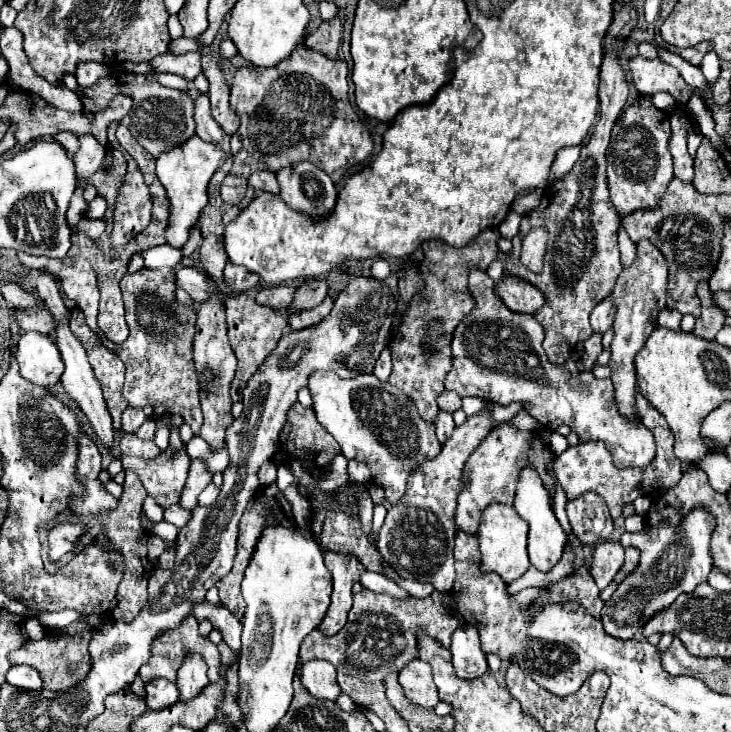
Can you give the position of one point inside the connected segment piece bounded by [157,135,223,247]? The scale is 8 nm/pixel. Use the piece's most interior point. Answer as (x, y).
(185, 172)

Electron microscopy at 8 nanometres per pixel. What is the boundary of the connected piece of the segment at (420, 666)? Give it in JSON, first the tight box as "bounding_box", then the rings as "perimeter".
{"bounding_box":[399,659,439,709],"perimeter":[[[415,659],[405,665],[405,669],[399,673],[399,683],[403,685],[407,697],[425,709],[433,709],[439,703],[439,693],[433,683],[433,671],[431,665]]]}

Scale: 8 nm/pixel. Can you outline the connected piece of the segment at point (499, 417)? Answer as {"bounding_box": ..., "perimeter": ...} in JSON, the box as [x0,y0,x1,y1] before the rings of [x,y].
{"bounding_box":[493,403,525,425],"perimeter":[[[495,403],[495,409],[493,409],[493,413],[495,413],[495,425],[497,425],[499,421],[509,421],[509,419],[513,419],[519,411],[525,411],[525,407],[523,407],[521,403],[513,403],[513,405],[507,405],[507,407],[501,407],[501,405]]]}

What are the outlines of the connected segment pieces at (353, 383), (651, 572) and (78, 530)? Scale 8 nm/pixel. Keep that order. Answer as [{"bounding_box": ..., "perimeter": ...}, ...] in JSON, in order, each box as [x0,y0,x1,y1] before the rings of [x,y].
[{"bounding_box":[307,371,441,505],"perimeter":[[[315,371],[307,387],[313,395],[313,409],[319,423],[337,439],[347,459],[365,461],[369,465],[371,483],[385,489],[385,499],[391,505],[403,497],[409,473],[441,451],[435,425],[421,419],[415,403],[403,391],[379,381],[373,373],[341,379],[333,371]]]},{"bounding_box":[601,511,715,639],"perimeter":[[[691,511],[685,525],[671,529],[669,525],[647,527],[641,533],[623,533],[621,545],[633,545],[641,549],[641,563],[631,577],[619,583],[619,589],[613,593],[611,601],[605,603],[601,611],[603,627],[607,633],[619,639],[635,637],[641,627],[647,623],[651,613],[667,609],[681,593],[691,593],[699,583],[705,583],[711,573],[711,553],[709,539],[715,527],[715,519],[703,511]]]},{"bounding_box":[49,523,83,561],"perimeter":[[[65,523],[59,527],[53,527],[49,531],[49,557],[53,561],[59,561],[61,555],[73,549],[73,543],[83,533],[83,527],[79,523]]]}]

